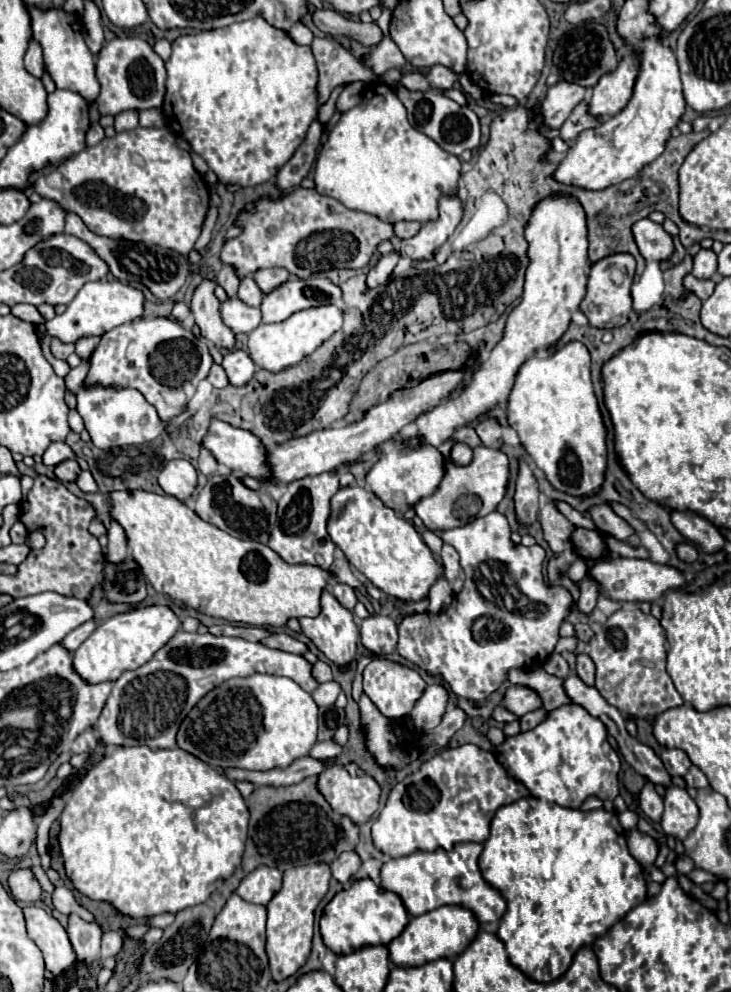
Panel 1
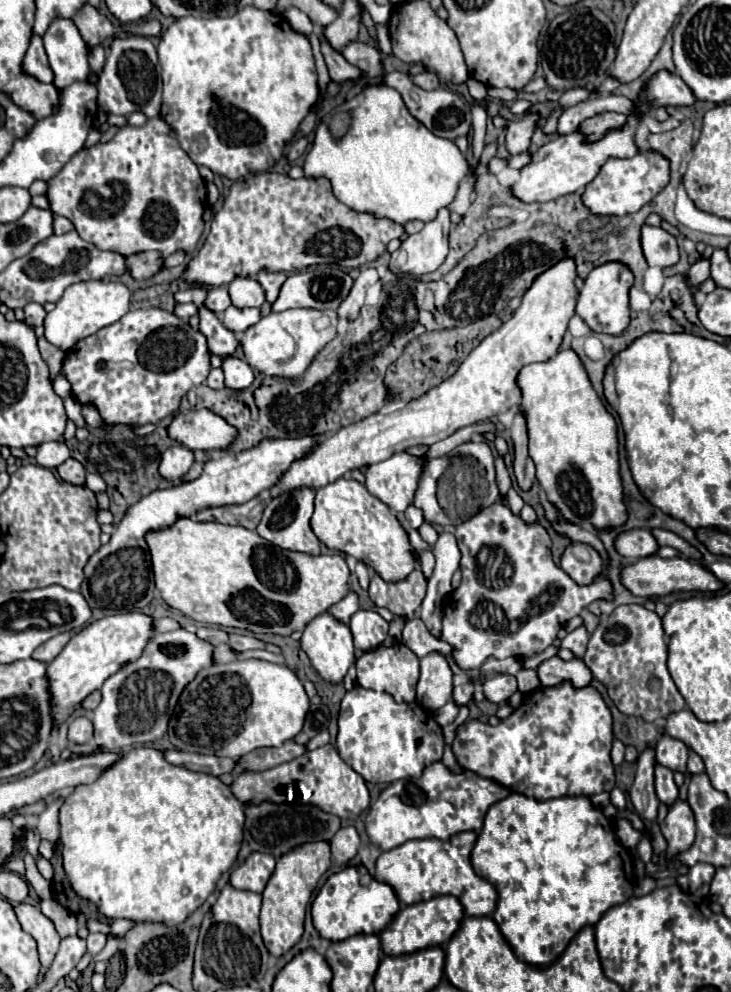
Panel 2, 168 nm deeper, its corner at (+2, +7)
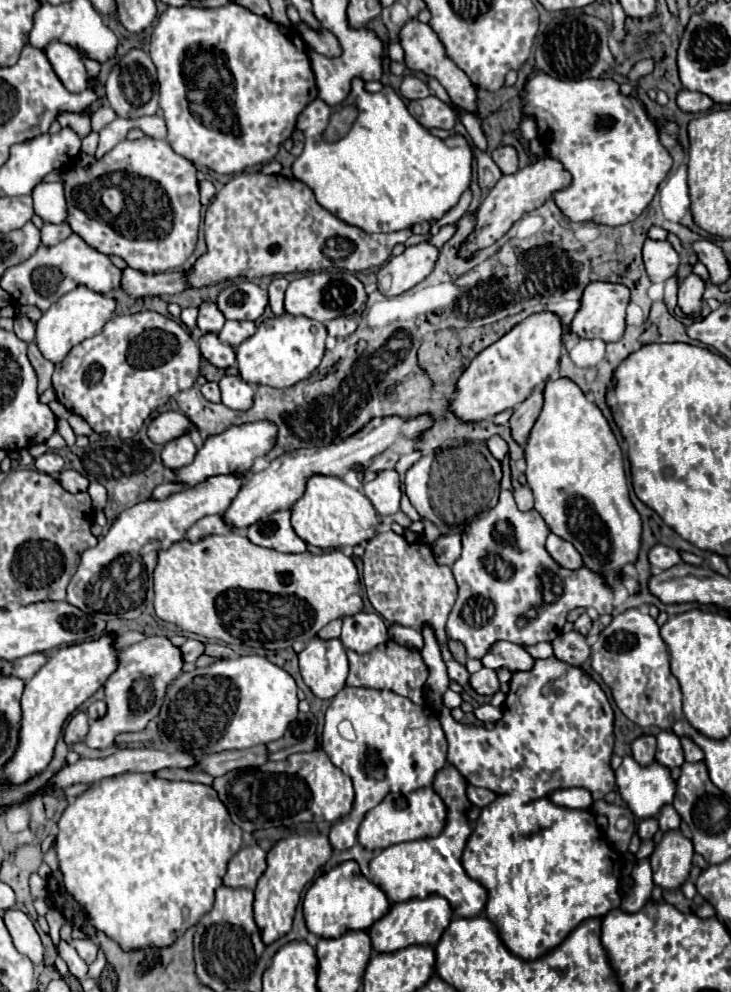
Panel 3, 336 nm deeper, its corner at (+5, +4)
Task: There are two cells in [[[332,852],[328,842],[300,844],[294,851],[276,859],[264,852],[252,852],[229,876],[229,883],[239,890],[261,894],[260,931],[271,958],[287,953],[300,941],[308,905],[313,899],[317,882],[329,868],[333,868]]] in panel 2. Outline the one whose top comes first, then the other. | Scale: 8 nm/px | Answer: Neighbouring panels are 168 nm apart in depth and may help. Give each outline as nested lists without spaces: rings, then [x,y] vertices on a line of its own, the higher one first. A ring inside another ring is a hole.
[[[328,842],[300,844],[294,851],[276,859],[275,870],[261,893],[260,931],[271,958],[287,953],[300,941],[308,905],[313,899],[317,882],[329,868],[333,868],[332,852]]]
[[[252,852],[238,868],[230,873],[229,883],[233,888],[261,894],[275,870],[275,863],[276,858],[272,855]]]

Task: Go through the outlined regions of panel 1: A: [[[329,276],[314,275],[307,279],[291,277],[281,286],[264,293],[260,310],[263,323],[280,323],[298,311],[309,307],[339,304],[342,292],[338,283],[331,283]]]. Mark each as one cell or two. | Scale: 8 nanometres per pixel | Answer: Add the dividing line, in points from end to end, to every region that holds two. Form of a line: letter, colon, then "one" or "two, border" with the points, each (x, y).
A: one

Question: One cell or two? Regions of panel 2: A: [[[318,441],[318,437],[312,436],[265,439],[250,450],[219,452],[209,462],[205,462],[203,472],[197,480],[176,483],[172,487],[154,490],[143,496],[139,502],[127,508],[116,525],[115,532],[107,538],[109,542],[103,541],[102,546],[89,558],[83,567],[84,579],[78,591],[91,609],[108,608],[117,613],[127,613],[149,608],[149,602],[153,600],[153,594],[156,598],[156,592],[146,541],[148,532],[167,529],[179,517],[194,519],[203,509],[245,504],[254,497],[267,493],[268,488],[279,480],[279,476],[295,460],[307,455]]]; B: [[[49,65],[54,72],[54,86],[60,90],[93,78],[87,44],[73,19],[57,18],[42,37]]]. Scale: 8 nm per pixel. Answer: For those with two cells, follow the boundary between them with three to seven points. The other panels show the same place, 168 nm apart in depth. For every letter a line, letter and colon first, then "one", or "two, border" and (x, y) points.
A: one
B: one

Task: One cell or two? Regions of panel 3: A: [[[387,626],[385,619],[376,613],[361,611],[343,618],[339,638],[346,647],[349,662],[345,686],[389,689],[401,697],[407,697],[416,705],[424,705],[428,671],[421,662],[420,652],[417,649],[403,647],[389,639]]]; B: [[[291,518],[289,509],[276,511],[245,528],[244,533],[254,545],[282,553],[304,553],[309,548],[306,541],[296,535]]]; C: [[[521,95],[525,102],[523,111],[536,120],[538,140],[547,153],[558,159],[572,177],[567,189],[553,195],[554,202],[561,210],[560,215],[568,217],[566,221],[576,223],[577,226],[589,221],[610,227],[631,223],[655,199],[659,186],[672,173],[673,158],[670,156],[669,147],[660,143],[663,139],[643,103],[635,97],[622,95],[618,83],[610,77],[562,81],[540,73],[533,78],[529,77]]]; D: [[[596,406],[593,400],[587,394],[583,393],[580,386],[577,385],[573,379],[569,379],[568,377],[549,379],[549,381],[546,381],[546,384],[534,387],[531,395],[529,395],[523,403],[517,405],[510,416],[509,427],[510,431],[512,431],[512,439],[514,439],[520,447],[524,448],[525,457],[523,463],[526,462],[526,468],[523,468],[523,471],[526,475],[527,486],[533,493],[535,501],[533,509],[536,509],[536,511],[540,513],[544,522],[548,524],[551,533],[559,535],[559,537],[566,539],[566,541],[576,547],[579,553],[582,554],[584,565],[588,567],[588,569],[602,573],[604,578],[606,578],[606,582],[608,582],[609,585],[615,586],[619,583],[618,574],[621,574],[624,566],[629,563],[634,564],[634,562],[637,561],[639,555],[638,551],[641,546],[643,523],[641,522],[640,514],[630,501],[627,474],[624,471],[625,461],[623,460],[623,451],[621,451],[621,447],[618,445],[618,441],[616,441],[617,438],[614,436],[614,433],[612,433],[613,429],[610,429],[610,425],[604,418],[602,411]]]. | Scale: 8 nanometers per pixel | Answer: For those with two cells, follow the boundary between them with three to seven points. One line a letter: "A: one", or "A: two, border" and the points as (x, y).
A: two, border (388, 637), (384, 642), (366, 652), (358, 653), (351, 649), (347, 650)
B: one
C: one
D: two, border (543, 385), (543, 402), (529, 431), (525, 445), (522, 447)

